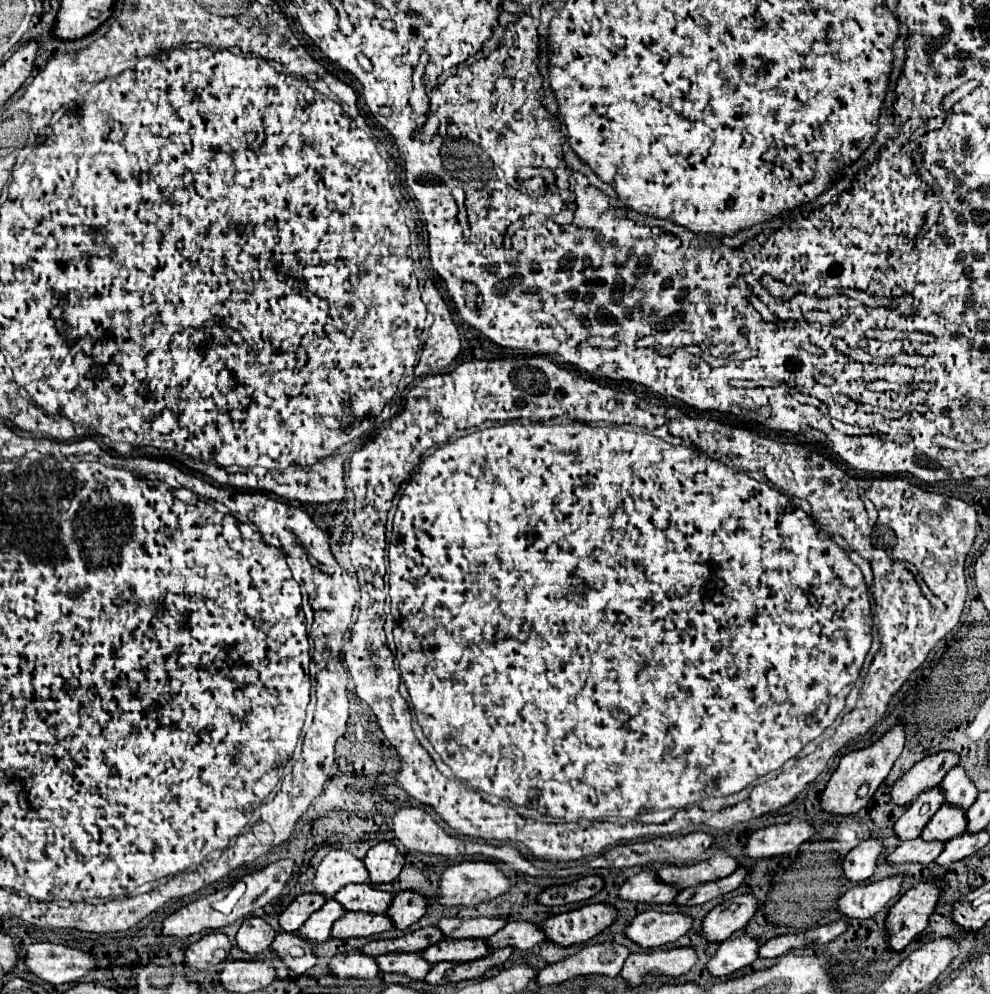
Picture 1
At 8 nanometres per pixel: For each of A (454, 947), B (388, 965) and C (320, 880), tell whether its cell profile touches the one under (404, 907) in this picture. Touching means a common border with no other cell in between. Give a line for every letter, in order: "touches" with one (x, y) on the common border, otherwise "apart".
A: apart
B: apart
C: apart

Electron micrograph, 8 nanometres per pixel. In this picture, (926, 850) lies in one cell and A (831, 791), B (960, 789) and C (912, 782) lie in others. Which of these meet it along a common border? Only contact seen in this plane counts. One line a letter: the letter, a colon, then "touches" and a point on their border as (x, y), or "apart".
A: apart
B: apart
C: apart

